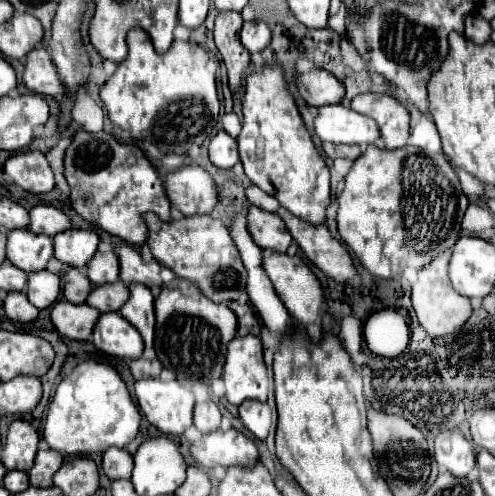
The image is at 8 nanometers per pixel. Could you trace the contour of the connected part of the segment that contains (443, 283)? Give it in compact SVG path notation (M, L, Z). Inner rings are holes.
M450 251L440 253L422 273L420 279L416 281L416 285L412 287L412 307L418 315L418 323L420 327L430 335L430 337L444 337L454 333L456 329L464 327L464 323L470 319L472 315L472 307L470 307L470 299L464 295L458 295L448 279L448 259L450 259Z

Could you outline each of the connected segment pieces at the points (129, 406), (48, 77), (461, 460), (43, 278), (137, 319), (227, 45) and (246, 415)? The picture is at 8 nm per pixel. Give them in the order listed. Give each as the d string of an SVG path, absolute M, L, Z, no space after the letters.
M84 361L60 381L50 401L44 439L62 455L104 453L108 447L126 447L140 429L140 411L134 405L120 375L104 363Z
M44 47L28 53L24 69L24 85L34 93L50 97L66 93L64 85L60 83L60 77L56 75L56 67L52 67L52 57Z
M444 431L436 437L436 461L440 467L456 477L466 477L474 463L476 453L472 443L460 431Z
M46 269L30 273L26 295L28 295L30 303L36 305L38 309L50 307L60 295L60 277Z
M140 283L130 285L130 299L122 305L120 315L124 319L128 319L140 331L140 335L146 343L146 355L152 353L152 349L154 349L154 325L156 325L152 291Z
M220 11L216 17L216 25L214 25L214 41L216 41L216 47L222 55L222 59L224 59L224 65L228 69L228 85L230 85L232 93L240 89L240 81L242 81L242 77L250 65L250 53L242 47L240 37L238 37L242 23L244 21L242 21L242 15L238 11Z
M244 401L240 405L240 419L248 431L252 431L258 439L266 439L270 425L272 425L272 415L270 407L260 401Z

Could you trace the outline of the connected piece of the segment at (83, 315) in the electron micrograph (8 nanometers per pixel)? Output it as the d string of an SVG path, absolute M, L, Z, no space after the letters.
M58 301L52 309L52 323L56 325L58 333L68 339L86 341L92 335L94 323L100 317L100 311L94 307L74 305L68 301Z

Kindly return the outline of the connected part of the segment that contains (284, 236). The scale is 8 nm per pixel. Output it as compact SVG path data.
M256 205L248 207L248 231L252 231L252 239L256 239L256 245L264 251L286 253L292 241L292 235L288 233L282 217Z

